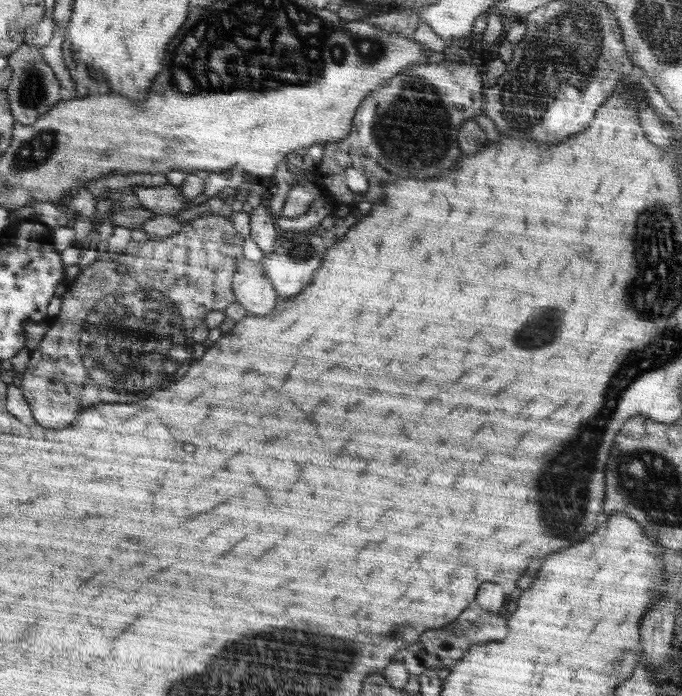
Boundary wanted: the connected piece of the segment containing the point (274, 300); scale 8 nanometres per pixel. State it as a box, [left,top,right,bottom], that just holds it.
[231,260,280,315]

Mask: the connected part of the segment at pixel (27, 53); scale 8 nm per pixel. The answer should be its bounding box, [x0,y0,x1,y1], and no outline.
[6,44,64,125]

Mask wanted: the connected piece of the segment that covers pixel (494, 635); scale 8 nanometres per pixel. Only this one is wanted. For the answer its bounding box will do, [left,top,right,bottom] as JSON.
[401,600,509,676]

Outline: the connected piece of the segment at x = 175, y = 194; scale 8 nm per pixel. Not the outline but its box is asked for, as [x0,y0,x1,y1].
[133,184,190,216]

